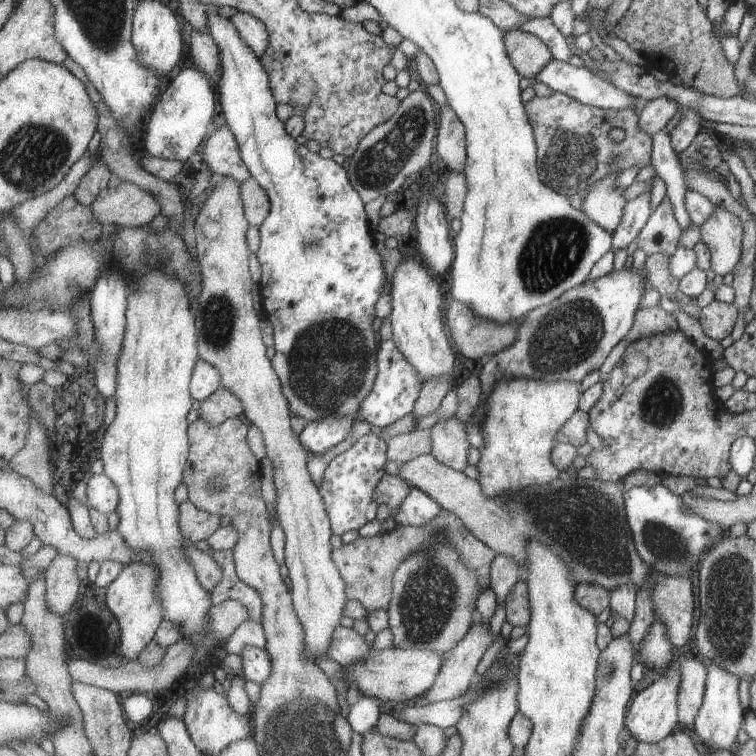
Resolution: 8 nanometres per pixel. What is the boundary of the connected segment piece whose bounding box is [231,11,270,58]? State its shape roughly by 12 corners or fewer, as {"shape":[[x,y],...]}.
{"shape":[[237,11],[231,18],[245,42],[261,58],[270,32],[256,16]]}

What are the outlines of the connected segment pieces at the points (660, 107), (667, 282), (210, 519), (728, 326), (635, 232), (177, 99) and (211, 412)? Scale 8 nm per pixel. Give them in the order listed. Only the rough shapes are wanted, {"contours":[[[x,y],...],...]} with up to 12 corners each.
{"contours":[[[655,98],[639,112],[639,126],[653,136],[665,131],[681,104]],[[667,254],[648,257],[649,288],[673,298],[681,279]],[[190,500],[181,505],[179,526],[191,542],[209,540],[221,516]],[[715,299],[697,316],[716,341],[731,336],[739,312]],[[649,190],[625,206],[614,250],[638,238],[654,211]],[[180,67],[152,110],[145,150],[188,161],[211,135],[215,90]],[[222,386],[201,402],[200,418],[219,426],[244,417],[237,394]]]}

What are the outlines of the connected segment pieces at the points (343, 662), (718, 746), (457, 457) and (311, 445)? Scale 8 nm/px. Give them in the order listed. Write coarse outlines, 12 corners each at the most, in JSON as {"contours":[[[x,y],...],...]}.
{"contours":[[[352,628],[335,630],[329,658],[345,668],[373,650]],[[707,662],[693,726],[711,750],[733,750],[744,726],[737,674]],[[456,416],[431,428],[432,455],[445,466],[469,466],[467,426]],[[355,416],[309,422],[300,434],[311,454],[325,454],[351,434]]]}

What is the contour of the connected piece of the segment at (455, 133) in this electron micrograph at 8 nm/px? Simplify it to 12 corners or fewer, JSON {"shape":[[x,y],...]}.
{"shape":[[440,110],[436,151],[465,172],[467,133],[457,113]]}

